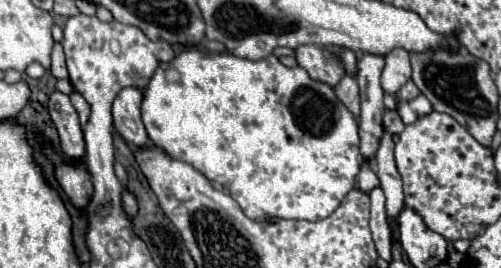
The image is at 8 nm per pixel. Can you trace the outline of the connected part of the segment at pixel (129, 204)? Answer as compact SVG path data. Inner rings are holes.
M125 189L123 191L123 197L121 197L121 203L123 203L123 209L125 209L127 217L133 219L137 215L137 199L135 199L135 195Z

